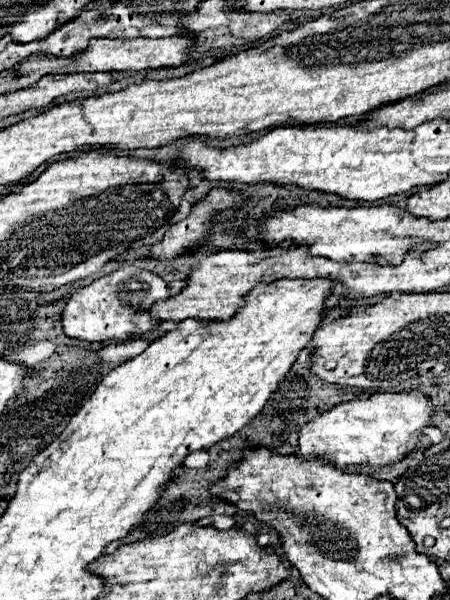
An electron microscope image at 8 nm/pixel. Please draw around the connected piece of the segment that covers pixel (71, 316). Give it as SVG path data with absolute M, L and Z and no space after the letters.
M122 267L78 289L62 313L62 327L68 337L82 341L126 341L134 335L150 333L150 307L154 301L168 297L168 285L162 277L138 267Z

